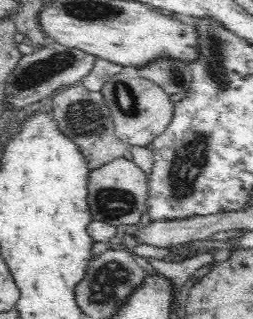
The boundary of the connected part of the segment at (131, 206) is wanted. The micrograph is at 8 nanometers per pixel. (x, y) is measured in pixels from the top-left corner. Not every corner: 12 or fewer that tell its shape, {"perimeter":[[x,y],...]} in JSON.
{"perimeter":[[111,157],[88,170],[90,217],[140,223],[147,176],[133,161]]}

